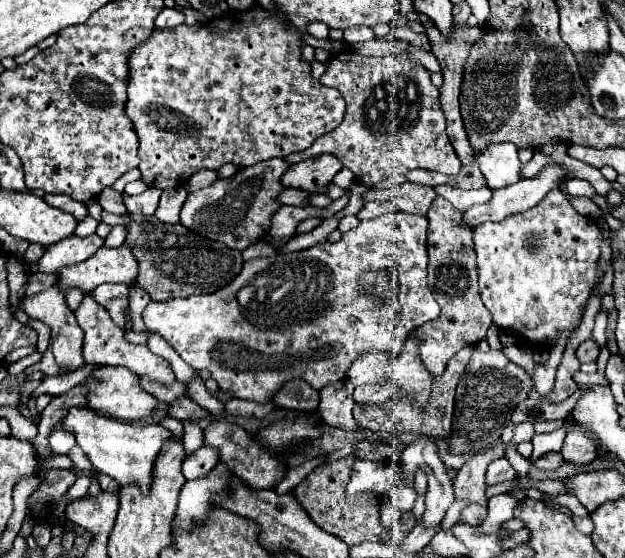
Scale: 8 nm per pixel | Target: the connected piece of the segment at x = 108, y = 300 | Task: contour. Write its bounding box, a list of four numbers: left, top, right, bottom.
[95,284,129,328]

